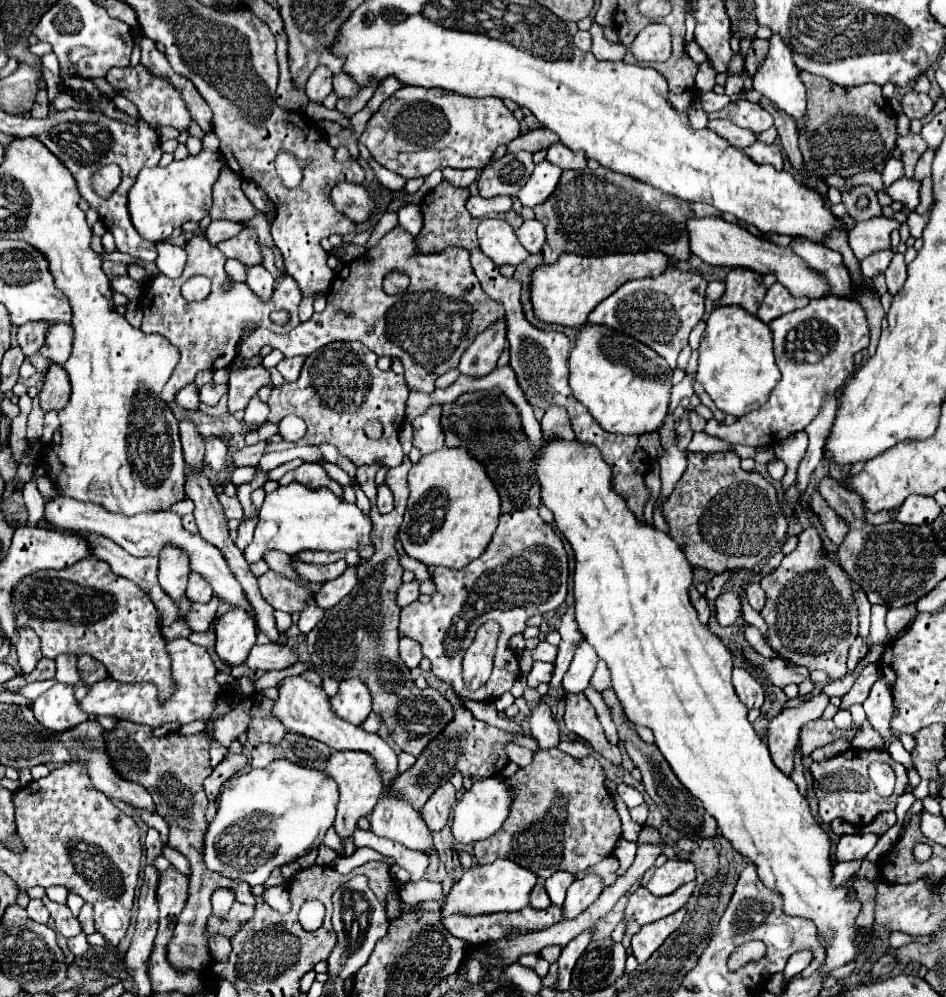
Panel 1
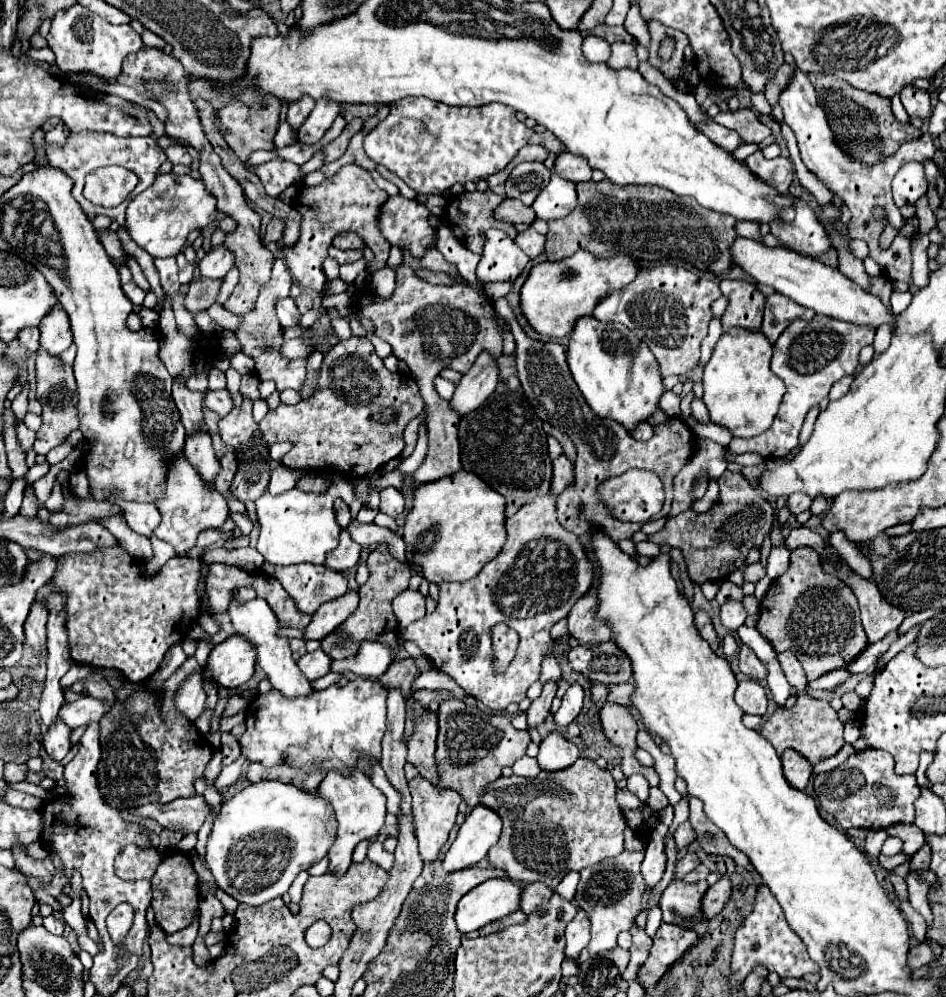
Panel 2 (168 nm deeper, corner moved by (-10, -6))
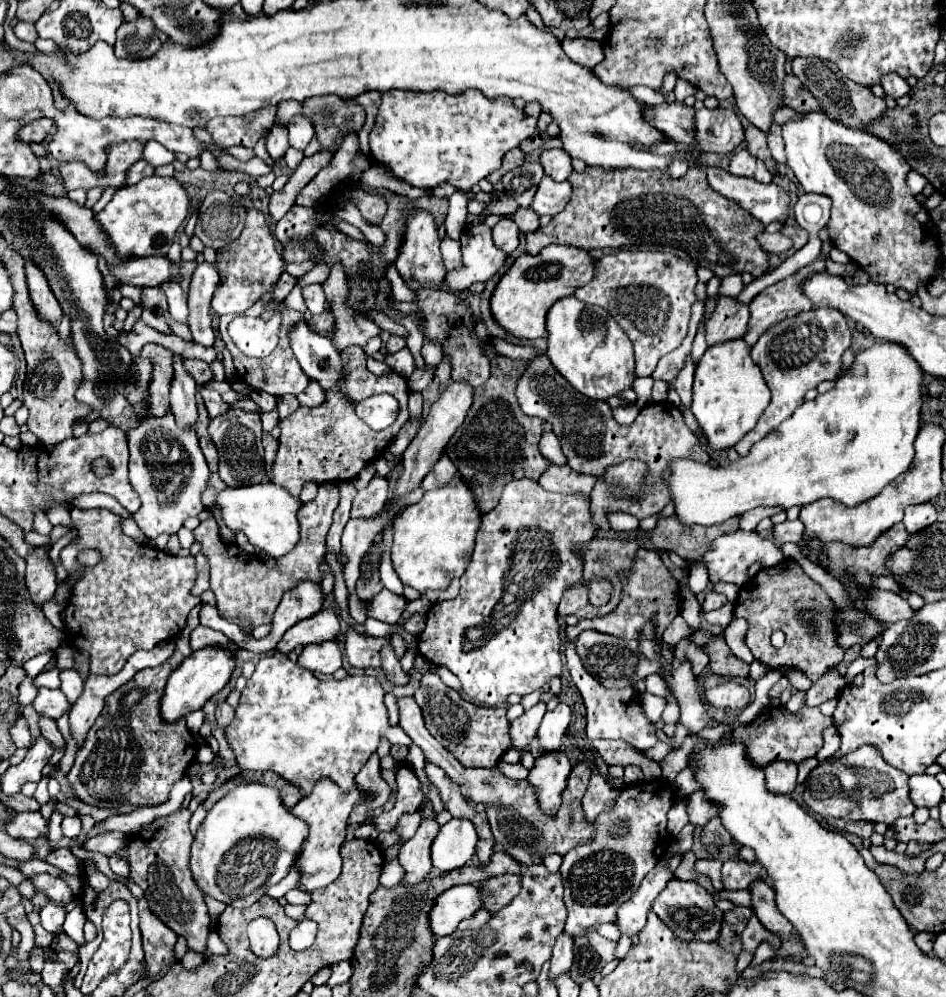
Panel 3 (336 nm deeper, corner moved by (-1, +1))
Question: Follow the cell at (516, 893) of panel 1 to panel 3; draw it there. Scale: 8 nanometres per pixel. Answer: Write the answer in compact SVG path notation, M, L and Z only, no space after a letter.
M475 884L453 886L443 892L433 910L431 910L431 926L437 938L455 932L461 920L471 918L481 908L481 888Z

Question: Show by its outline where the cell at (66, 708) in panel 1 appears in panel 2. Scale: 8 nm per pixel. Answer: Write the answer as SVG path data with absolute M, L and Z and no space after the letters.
M60 719L56 721L54 727L50 727L46 731L46 735L42 737L42 747L48 753L48 757L52 757L54 761L62 761L68 751L70 751L70 727L64 725Z

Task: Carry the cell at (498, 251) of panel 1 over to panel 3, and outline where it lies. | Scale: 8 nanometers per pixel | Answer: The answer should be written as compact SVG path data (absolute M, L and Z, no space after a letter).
M477 224L465 228L461 234L463 264L447 274L447 286L451 290L467 290L473 282L485 282L495 276L507 260L507 254L495 246L491 228Z

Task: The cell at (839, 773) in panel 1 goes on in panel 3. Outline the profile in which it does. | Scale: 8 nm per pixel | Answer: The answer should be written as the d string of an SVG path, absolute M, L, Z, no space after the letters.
M861 746L835 760L823 760L805 780L803 800L809 810L823 818L849 818L893 824L901 816L911 816L915 806L909 800L907 774L889 766L875 746Z

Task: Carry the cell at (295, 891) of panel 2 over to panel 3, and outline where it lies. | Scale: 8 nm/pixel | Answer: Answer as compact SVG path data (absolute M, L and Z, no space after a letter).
M299 888L289 890L289 892L285 894L285 900L287 900L289 904L309 904L309 896L307 896L303 890L299 890Z

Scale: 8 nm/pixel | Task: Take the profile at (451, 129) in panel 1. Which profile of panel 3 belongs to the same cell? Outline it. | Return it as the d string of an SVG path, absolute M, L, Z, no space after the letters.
M389 90L383 94L377 120L369 132L369 150L371 158L391 170L399 180L419 186L435 188L443 182L453 184L461 190L471 188L481 178L501 168L501 158L511 148L517 148L523 140L531 138L537 128L537 120L527 116L523 110L517 110L509 100L489 102L479 90L467 90L461 96L451 94L405 94L403 90Z

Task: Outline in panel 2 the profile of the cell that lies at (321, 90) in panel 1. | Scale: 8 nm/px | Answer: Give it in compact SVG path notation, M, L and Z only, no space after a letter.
M330 99L316 101L316 107L312 109L312 113L308 115L308 119L304 121L304 125L298 131L298 141L306 143L306 145L318 143L324 137L324 133L332 127L332 123L338 115L340 115L338 103L334 103Z

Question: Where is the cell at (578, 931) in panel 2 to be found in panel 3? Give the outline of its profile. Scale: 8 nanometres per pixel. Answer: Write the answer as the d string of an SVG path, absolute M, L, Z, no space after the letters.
M563 932L555 940L553 946L553 958L551 958L551 980L555 980L559 974L567 972L573 964L573 938Z

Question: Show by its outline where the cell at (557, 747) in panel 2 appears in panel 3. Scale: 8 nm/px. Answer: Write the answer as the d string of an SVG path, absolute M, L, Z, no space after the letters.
M541 752L535 758L527 780L537 788L539 804L547 814L555 814L561 806L561 792L569 770L571 762L565 752Z

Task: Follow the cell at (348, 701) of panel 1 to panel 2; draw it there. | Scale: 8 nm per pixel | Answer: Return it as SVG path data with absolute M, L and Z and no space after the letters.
M362 677L350 681L344 687L330 685L324 691L314 689L306 697L284 697L276 689L270 689L268 693L258 693L246 711L246 731L238 741L242 747L242 755L250 763L262 763L266 767L290 765L306 773L342 771L344 775L356 771L358 761L366 759L362 771L366 777L370 777L370 765L374 761L380 761L382 755L382 737L386 733L386 693L388 691L378 681Z

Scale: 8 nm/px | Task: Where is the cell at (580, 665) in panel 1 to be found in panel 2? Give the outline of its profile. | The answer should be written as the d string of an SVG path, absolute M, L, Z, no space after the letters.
M574 683L562 697L562 707L554 713L554 721L558 727L568 727L578 717L578 713L582 711L582 699L584 689L578 683Z

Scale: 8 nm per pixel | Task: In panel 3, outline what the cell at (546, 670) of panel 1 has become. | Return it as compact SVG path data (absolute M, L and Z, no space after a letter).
M537 702L533 708L525 710L523 716L519 716L517 720L511 722L511 738L513 738L513 746L517 750L525 750L531 742L531 738L537 734L537 728L543 720L545 714L545 702Z

